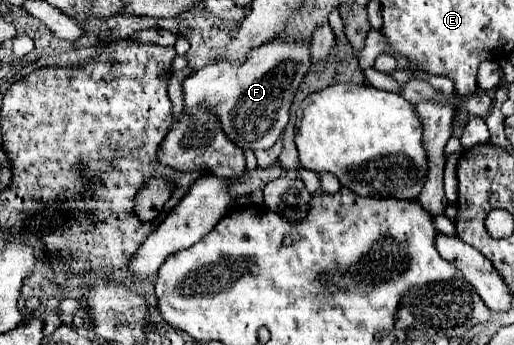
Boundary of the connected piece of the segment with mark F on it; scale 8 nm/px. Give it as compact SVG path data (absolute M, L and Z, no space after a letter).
M276 37L276 39L268 41L266 45L260 45L258 49L248 53L238 63L218 61L218 63L212 63L212 65L206 65L206 67L194 71L184 81L184 105L188 109L194 109L200 103L210 105L216 111L216 115L220 117L222 129L238 147L252 149L252 151L254 149L270 149L288 123L288 111L290 111L294 93L300 87L302 79L306 77L310 65L312 65L312 59L310 59L310 43L308 41L286 41L282 37Z

